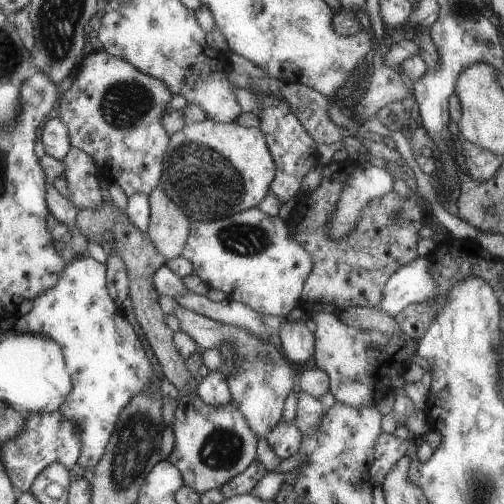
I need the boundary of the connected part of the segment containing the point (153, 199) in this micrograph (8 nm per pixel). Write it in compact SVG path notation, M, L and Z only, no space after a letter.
M159 184L148 194L148 203L150 206L150 217L146 233L151 239L153 246L164 256L166 264L172 263L185 244L191 220L187 218L186 214L183 214L181 209L176 208Z

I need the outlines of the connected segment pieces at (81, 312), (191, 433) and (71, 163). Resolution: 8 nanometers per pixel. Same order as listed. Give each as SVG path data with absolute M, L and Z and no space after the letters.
M89 256L73 258L59 273L58 281L49 290L32 300L30 312L15 316L12 326L17 332L43 334L61 346L72 387L57 410L74 424L74 429L80 434L80 453L76 462L84 469L91 469L97 464L105 452L119 413L136 394L148 388L152 375L151 363L143 352L143 346L133 332L133 328L127 323L124 313L111 301L105 286L107 286L105 264Z
M182 392L172 422L174 442L166 458L182 476L182 484L197 494L217 489L226 480L245 470L256 458L256 436L231 402L221 406L205 404L195 392Z
M71 147L62 158L64 179L68 186L67 198L79 209L96 209L103 198L97 180L98 170L90 156Z

